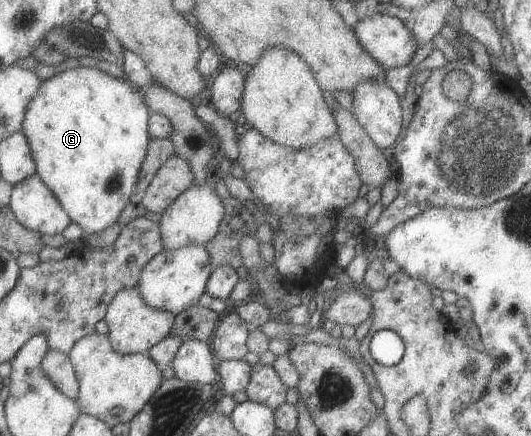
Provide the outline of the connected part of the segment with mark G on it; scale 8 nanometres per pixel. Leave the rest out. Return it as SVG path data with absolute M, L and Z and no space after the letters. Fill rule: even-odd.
M79 65L72 69L67 69L62 73L55 73L51 78L43 81L39 92L33 97L33 100L31 100L21 131L23 131L29 139L34 159L36 160L37 174L47 183L47 186L50 186L50 189L54 191L57 198L62 202L62 205L67 209L70 217L82 228L83 233L87 237L91 238L95 232L101 232L101 230L105 230L107 226L115 224L117 218L119 218L119 214L123 212L123 208L125 208L129 202L136 201L134 197L136 194L136 186L138 185L141 164L143 164L147 156L149 145L153 139L150 133L150 115L151 108L147 106L146 98L140 88L137 88L124 76L112 76L107 72L103 72L103 70L100 70L98 67Z

